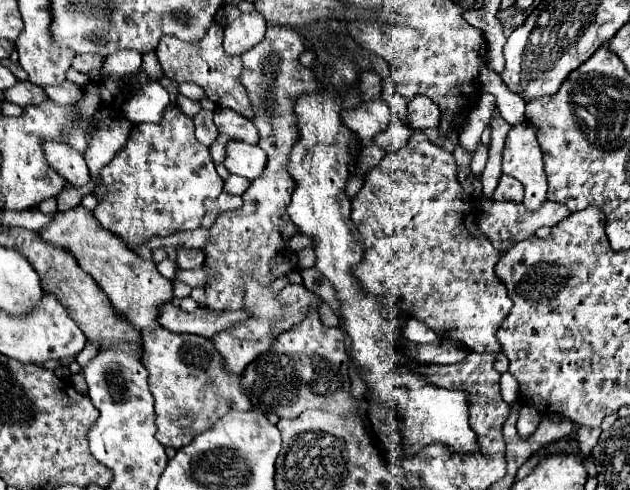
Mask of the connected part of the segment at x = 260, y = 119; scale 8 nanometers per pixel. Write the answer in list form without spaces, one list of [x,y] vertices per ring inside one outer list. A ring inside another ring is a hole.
[[[269,25],[265,39],[255,45],[253,49],[245,51],[241,55],[243,61],[243,87],[247,91],[247,97],[251,101],[253,107],[253,125],[259,131],[259,147],[267,153],[267,165],[261,177],[253,179],[249,189],[241,195],[243,205],[231,213],[221,213],[213,227],[209,229],[209,239],[207,245],[203,247],[205,253],[205,265],[211,267],[207,285],[205,285],[205,307],[215,309],[215,311],[239,311],[243,305],[243,277],[249,275],[253,279],[257,279],[259,283],[273,283],[275,275],[271,273],[271,265],[275,261],[275,257],[279,255],[277,251],[283,251],[289,243],[289,239],[297,233],[297,227],[291,223],[289,215],[287,215],[287,205],[291,203],[291,193],[295,189],[295,181],[287,171],[289,165],[289,151],[291,147],[297,143],[299,139],[299,129],[297,129],[297,117],[293,111],[295,101],[305,95],[305,93],[319,93],[319,81],[317,75],[303,67],[299,63],[299,55],[305,51],[305,39],[295,31],[295,29],[285,29],[285,27],[277,27],[277,25]]]

